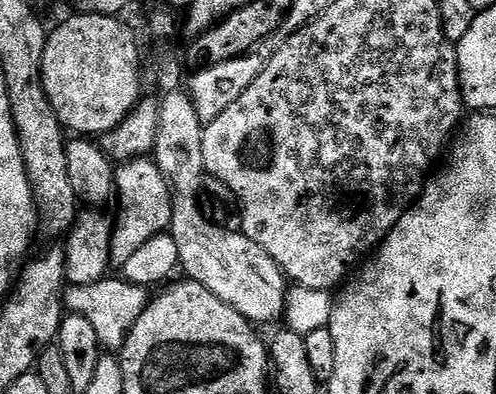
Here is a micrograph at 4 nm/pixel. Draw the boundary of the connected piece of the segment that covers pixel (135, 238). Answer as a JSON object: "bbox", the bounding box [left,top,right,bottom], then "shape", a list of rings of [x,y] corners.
{"bbox":[111,159,173,268],"shape":[[[135,159],[131,163],[120,165],[115,171],[115,188],[117,191],[117,206],[119,215],[113,218],[113,240],[111,241],[111,265],[115,268],[125,266],[132,255],[135,255],[155,234],[165,234],[170,231],[173,204],[171,203],[171,187],[167,185],[167,177],[159,171],[159,165],[150,159]]]}

